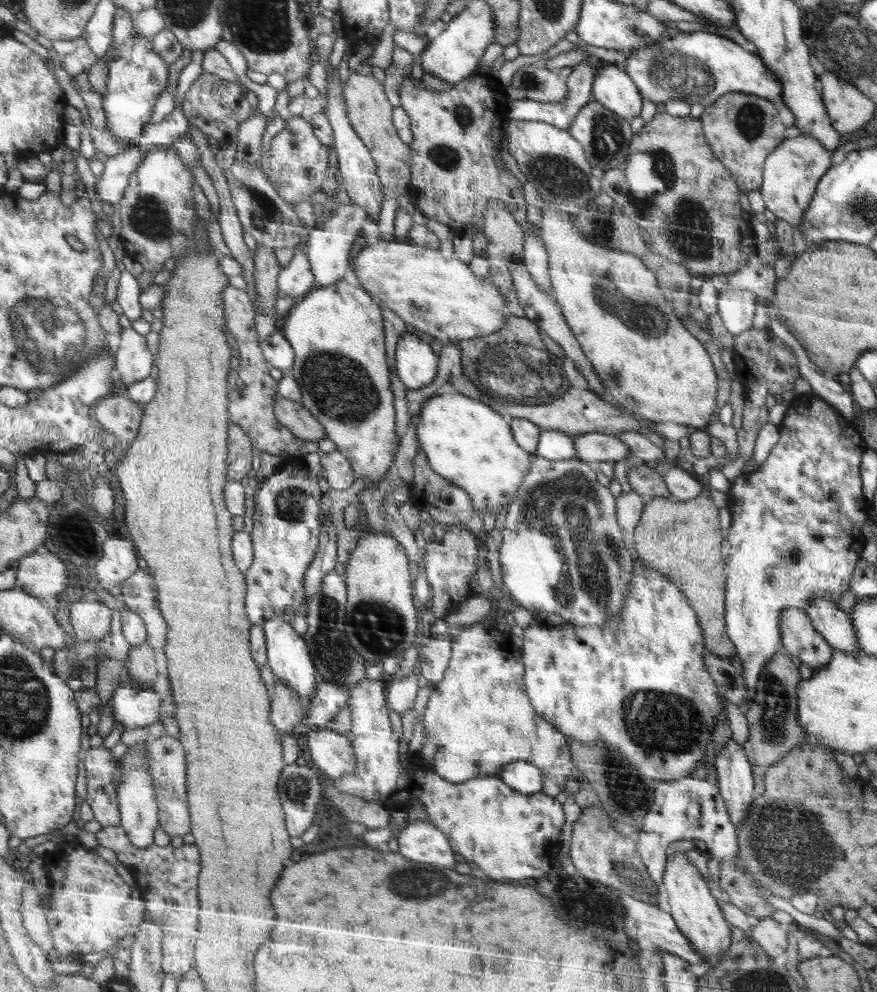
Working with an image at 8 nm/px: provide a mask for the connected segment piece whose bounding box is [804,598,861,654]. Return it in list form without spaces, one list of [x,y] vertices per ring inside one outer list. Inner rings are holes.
[[[816,598],[804,609],[814,628],[834,649],[850,654],[860,652],[860,643],[849,614],[838,607],[837,603]]]

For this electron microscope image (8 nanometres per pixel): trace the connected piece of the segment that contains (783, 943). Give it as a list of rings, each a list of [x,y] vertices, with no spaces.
[[[772,916],[754,921],[752,929],[745,932],[770,958],[785,952],[788,946],[788,933]]]

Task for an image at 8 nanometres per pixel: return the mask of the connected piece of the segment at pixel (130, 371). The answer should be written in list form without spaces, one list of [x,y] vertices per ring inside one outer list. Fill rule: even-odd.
[[[133,327],[122,332],[116,367],[118,377],[128,388],[154,372],[156,356],[148,346],[146,335],[139,334]]]

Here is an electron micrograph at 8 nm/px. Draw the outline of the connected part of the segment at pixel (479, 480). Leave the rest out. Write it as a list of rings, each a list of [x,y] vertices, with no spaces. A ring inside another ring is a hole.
[[[444,393],[430,396],[420,406],[416,433],[420,450],[426,453],[426,459],[438,475],[450,480],[452,484],[464,489],[471,498],[474,508],[482,514],[500,514],[507,512],[508,506],[518,496],[524,478],[532,468],[535,454],[524,450],[515,441],[511,424],[502,419],[499,411],[492,409],[487,403],[468,395]]]

